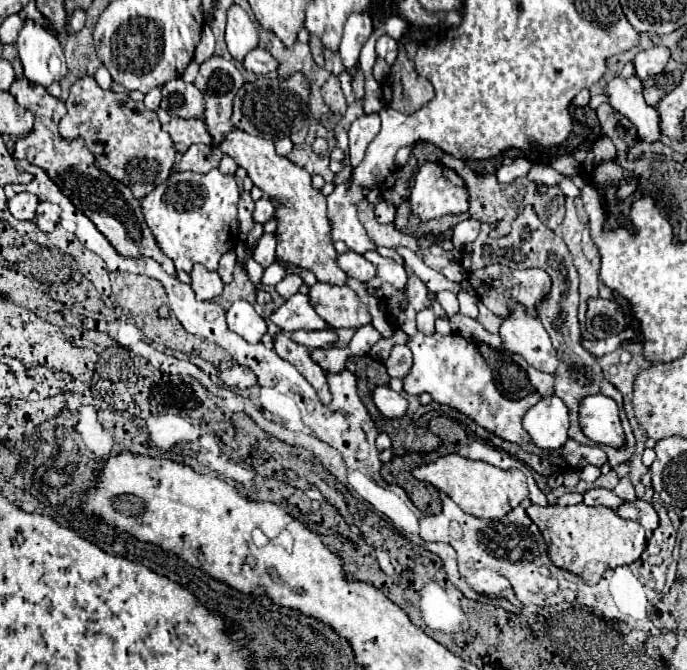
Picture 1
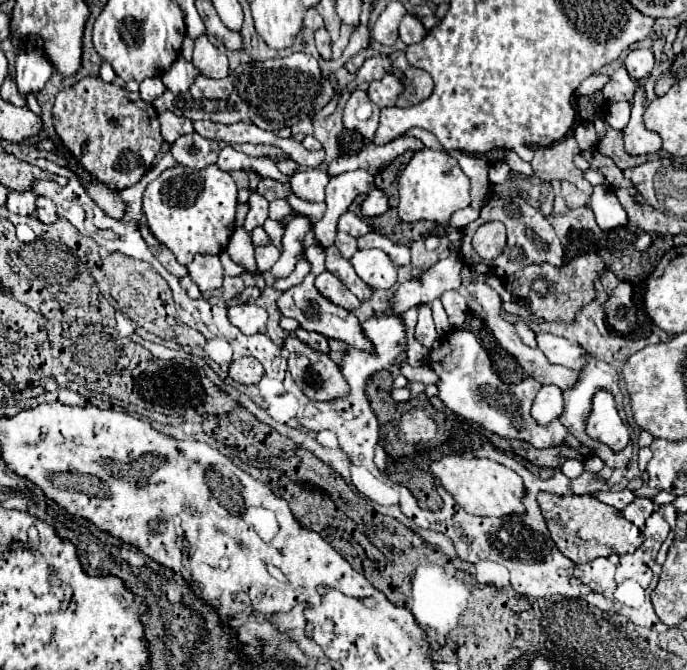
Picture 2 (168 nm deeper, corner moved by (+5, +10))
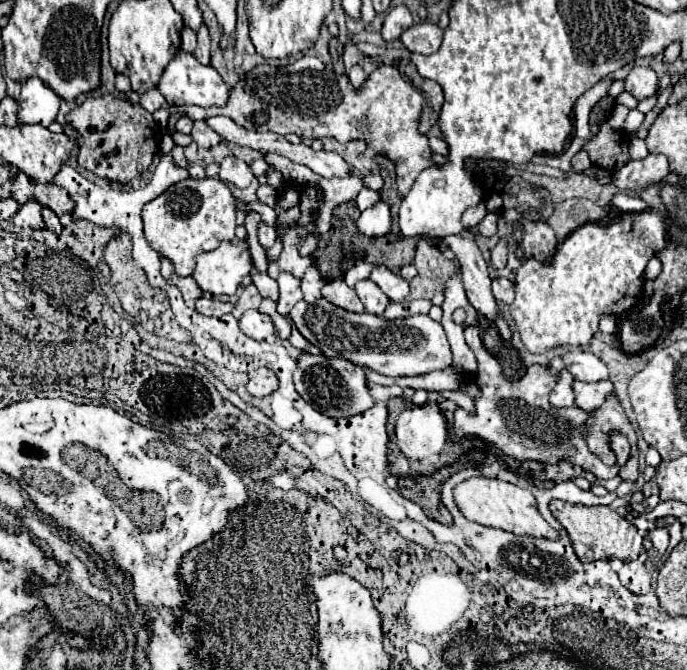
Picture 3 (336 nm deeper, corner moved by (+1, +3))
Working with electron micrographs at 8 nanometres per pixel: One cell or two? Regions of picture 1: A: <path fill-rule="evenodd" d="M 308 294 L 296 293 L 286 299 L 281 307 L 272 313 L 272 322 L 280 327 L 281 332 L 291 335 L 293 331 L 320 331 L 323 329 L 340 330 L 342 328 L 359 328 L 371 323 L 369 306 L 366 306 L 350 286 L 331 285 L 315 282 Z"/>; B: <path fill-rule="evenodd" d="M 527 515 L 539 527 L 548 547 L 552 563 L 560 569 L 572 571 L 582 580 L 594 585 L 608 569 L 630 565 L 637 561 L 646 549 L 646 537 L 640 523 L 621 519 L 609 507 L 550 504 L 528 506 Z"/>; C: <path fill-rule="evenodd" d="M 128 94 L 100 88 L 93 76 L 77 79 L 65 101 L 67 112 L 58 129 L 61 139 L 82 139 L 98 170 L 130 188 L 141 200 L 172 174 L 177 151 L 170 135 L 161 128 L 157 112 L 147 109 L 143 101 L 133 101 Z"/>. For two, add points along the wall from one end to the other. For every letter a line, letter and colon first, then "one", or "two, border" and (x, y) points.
A: two, border (308, 294), (315, 312), (329, 327)
B: one
C: one

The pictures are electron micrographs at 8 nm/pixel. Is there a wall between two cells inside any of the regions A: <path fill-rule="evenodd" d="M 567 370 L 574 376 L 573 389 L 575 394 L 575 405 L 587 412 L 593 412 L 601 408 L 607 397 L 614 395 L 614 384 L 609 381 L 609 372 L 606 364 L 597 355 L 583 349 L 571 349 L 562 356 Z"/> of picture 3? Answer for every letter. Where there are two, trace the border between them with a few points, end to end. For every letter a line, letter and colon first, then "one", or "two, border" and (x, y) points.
A: two, border (574, 379), (587, 382), (607, 379)

